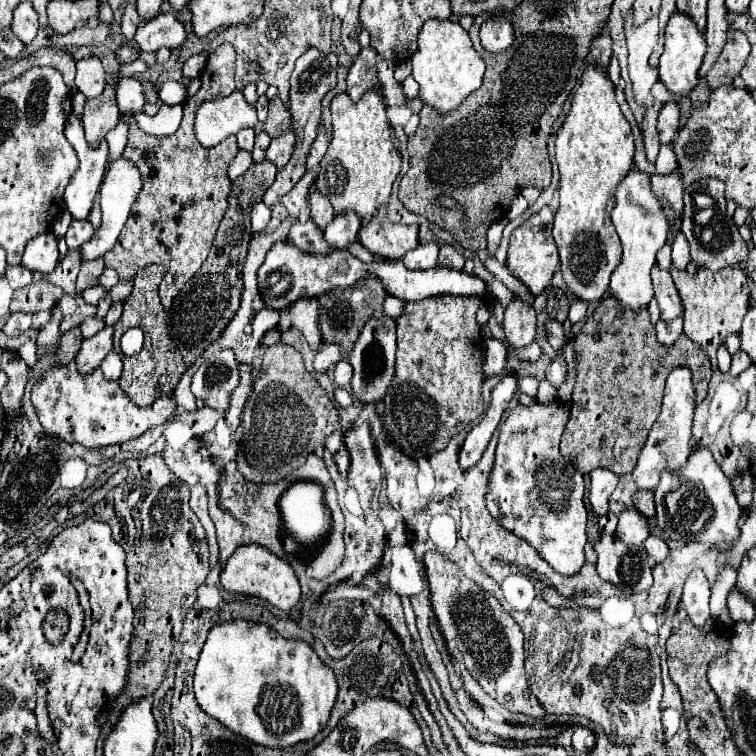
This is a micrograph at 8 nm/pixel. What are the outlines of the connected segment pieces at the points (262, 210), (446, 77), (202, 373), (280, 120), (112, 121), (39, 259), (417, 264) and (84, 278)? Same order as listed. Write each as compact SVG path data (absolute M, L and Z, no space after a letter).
M256 203L252 205L252 233L254 237L266 233L266 227L270 223L270 209L264 203Z
M428 21L418 35L418 51L412 55L412 77L420 85L418 99L422 105L436 109L438 113L450 113L460 103L480 89L484 77L484 61L472 47L468 33L456 21Z
M232 351L214 353L192 377L192 393L208 407L226 411L232 391L238 387L238 363Z
M276 97L270 101L270 111L268 111L268 119L264 121L264 131L270 137L278 137L280 133L284 133L284 129L288 129L292 117L290 111L282 105L282 101Z
M108 83L108 89L100 97L94 97L84 105L82 123L84 123L88 145L92 145L94 149L100 147L106 133L116 127L118 119L120 119L120 111L116 107L116 91Z
M44 233L44 237L34 237L28 243L28 249L24 251L22 265L30 271L38 271L42 275L48 275L58 265L58 245L54 233Z
M426 243L426 245L420 245L418 249L412 249L408 251L404 257L402 257L402 263L406 269L432 269L436 265L436 259L438 259L438 243Z
M102 259L100 261L86 261L86 263L82 263L80 273L78 273L78 281L76 281L76 293L82 295L84 289L100 285L102 271L104 271L104 261Z

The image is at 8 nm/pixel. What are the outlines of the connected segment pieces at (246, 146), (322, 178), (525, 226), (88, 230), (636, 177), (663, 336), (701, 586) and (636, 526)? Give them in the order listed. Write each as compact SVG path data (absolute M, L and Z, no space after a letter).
M242 129L240 133L238 133L238 145L240 145L240 149L244 149L244 151L252 151L252 147L254 147L254 129Z
M378 89L368 91L360 103L352 103L346 93L332 99L332 143L320 161L316 189L328 197L336 215L354 211L362 223L368 223L380 207L388 205L392 183L400 173L400 153L392 137L384 97Z
M544 207L540 213L532 215L528 221L524 221L510 237L510 247L508 247L508 269L512 275L528 287L528 291L538 297L552 281L554 277L554 267L558 265L558 251L552 239L552 225L554 217L548 207Z
M74 219L64 239L68 243L68 249L80 249L86 241L92 239L92 235L94 235L94 229L92 229L88 219L84 219L84 221L76 221Z
M636 167L622 179L616 191L616 207L612 211L612 225L622 241L622 263L612 275L610 297L630 311L640 311L652 301L650 269L656 265L656 253L662 249L668 237L668 219L662 213L662 205L652 195L650 175L640 173Z
M676 319L676 321L670 321L668 325L664 325L664 321L658 321L656 323L656 335L658 335L658 341L662 343L662 345L674 345L678 339L680 339L680 335L682 335L682 319Z
M694 571L688 577L686 585L684 585L682 605L684 605L686 613L688 613L688 619L698 629L702 629L706 625L706 621L710 619L708 599L710 599L710 585L708 585L704 573L702 571Z
M626 509L618 515L618 529L616 537L632 547L640 547L648 537L648 519L640 517L636 509Z

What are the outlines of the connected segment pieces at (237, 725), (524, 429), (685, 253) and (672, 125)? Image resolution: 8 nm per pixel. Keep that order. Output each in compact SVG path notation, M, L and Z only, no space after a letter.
M232 621L232 623L216 625L216 627L210 629L208 639L206 639L206 643L202 647L202 653L200 653L198 665L196 665L196 671L194 671L194 693L196 693L196 699L198 699L200 707L210 717L214 717L224 727L228 727L232 733L236 733L236 735L240 735L240 737L256 743L256 745L264 745L264 747L292 747L292 745L296 745L300 741L310 741L312 737L316 737L328 725L332 707L334 707L336 697L338 697L338 683L336 683L334 673L320 661L320 657L316 655L316 651L308 643L288 641L288 639L284 639L282 635L278 635L276 631L272 631L266 625L256 625L256 623L250 623L250 621Z
M560 403L552 407L518 405L516 409L510 411L510 415L500 427L500 439L496 447L496 461L490 477L490 491L486 497L486 505L492 517L502 527L526 539L556 573L572 577L584 565L588 513L582 501L584 477L564 461L558 449L558 425L562 425L564 421L566 421L566 411L560 407Z
M682 233L676 235L674 239L674 245L672 245L672 267L674 269L680 269L680 271L686 271L690 263L690 251L688 251L688 241Z
M670 101L662 107L658 115L658 135L662 145L670 145L680 127L680 107L676 101Z

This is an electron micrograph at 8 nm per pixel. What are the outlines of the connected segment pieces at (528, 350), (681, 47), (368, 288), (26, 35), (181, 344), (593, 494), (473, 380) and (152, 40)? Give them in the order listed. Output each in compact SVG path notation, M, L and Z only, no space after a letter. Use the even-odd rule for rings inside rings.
M534 342L528 347L520 349L508 349L508 353L510 353L510 355L516 354L522 361L526 360L535 362L541 357L541 348L536 342Z
M674 13L670 17L664 37L666 37L666 45L664 45L664 53L660 57L660 65L658 65L660 81L666 85L666 89L676 99L690 97L690 93L698 85L698 71L700 71L704 55L706 55L706 39L696 29L694 21L688 15L684 15L684 13Z
M364 277L354 287L332 289L332 293L326 293L322 299L322 305L320 305L320 331L322 331L324 343L338 345L344 355L342 359L348 361L348 355L354 349L354 343L360 337L360 331L364 329L366 321L372 317L378 317L378 319L382 317L386 295L388 293L386 293L382 281L376 277Z
M24 1L16 7L14 11L14 21L12 21L12 27L14 35L24 43L24 45L30 45L36 37L36 31L38 31L38 15L32 7L30 1Z
M148 265L140 269L134 277L132 293L124 301L124 311L118 323L114 325L114 347L112 351L120 355L124 369L122 377L118 379L122 391L138 405L138 407L150 407L160 395L172 395L184 369L188 369L202 353L204 349L220 339L226 325L234 319L240 297L244 289L216 289L212 291L212 299L194 301L194 317L168 317L164 311L160 299L158 299L158 285L162 279L160 265ZM140 327L144 331L144 347L138 355L126 357L120 351L120 337L124 331Z
M594 469L590 473L590 503L592 509L598 517L604 517L608 513L608 499L614 493L614 489L618 487L620 475L606 471L606 469Z
M434 295L416 303L406 305L406 315L398 321L398 351L396 351L396 377L388 387L384 397L384 417L386 431L392 441L412 459L432 457L444 451L448 441L466 429L482 413L482 339L480 325L476 321L476 311L482 299L472 299L464 295Z
M160 13L152 21L146 21L136 33L138 47L148 53L158 51L160 47L174 51L182 47L184 41L186 41L184 25L170 13Z

